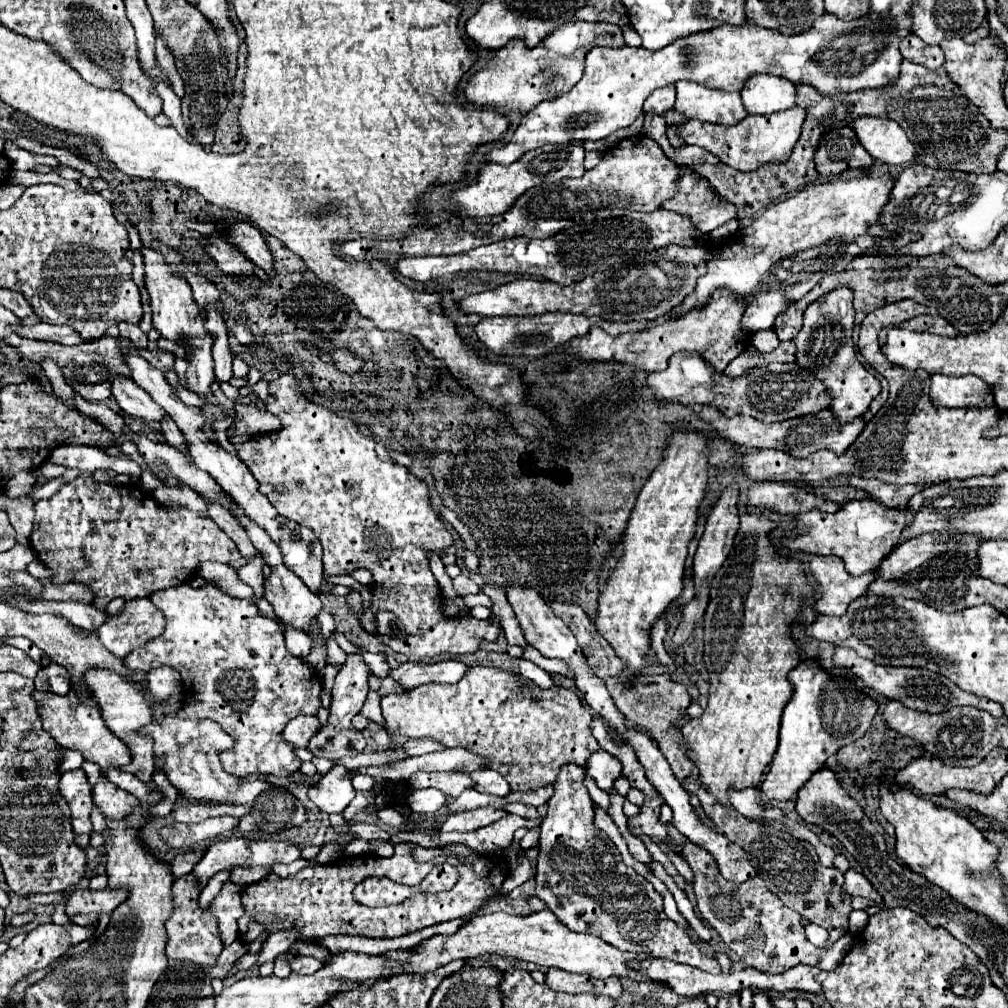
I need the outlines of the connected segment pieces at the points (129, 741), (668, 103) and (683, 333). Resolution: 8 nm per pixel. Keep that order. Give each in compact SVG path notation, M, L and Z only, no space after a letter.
M90 669L86 675L84 675L84 685L88 687L88 691L92 691L96 703L100 705L100 711L102 711L102 717L106 721L106 725L110 727L110 731L122 739L128 749L130 749L130 755L132 755L132 761L122 767L122 771L128 771L132 775L136 775L146 787L150 787L150 791L158 791L156 783L152 781L152 775L154 775L154 751L152 751L152 737L144 737L140 735L140 729L148 723L152 723L152 707L150 707L150 701L146 699L146 691L144 687L134 681L134 679L126 679L114 671L106 671L106 669Z
M668 85L668 87L662 87L662 89L656 89L644 103L644 113L666 113L674 107L674 101L676 101L676 87L674 85Z
M716 289L704 307L688 311L676 319L670 319L664 325L648 327L644 331L612 337L602 327L594 325L588 335L572 339L568 355L580 355L580 359L618 361L618 363L638 365L654 373L654 371L664 371L668 367L668 359L674 353L686 349L686 351L700 353L708 363L712 363L712 367L716 367L716 371L724 371L726 365L748 347L748 335L744 333L744 327L742 327L742 315L746 307L748 307L748 301L744 297L732 295L732 291L728 289Z

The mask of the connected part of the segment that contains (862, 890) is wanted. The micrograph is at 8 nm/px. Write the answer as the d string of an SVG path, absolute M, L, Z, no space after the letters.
M848 869L848 871L844 873L844 877L846 877L846 883L842 885L842 889L844 889L848 895L852 895L852 897L860 895L860 897L872 899L872 901L876 901L878 905L882 905L880 895L876 893L876 889L870 885L870 881L868 881L862 873L858 873L858 871L854 871L854 869Z

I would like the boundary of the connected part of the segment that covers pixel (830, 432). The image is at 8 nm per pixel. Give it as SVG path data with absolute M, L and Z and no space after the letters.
M706 405L698 411L698 415L708 421L718 435L738 443L738 445L744 445L744 447L754 447L754 449L780 449L780 451L786 451L794 457L808 457L820 449L830 449L834 451L836 455L842 455L854 441L856 437L862 433L864 429L864 419L854 419L854 421L848 421L848 423L840 423L830 409L822 409L820 413L816 415L804 415L800 419L788 419L788 421L782 421L782 423L760 423L758 419L752 419L752 417L746 417L746 415L734 415L734 417L724 417L716 407L712 405Z

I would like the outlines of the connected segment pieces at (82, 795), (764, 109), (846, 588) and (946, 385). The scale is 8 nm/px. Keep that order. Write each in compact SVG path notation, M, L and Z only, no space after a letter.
M82 769L66 771L60 777L60 793L66 799L70 811L72 811L72 827L74 833L92 833L92 787L86 779L86 773Z
M754 75L740 91L748 113L776 113L796 105L796 87L774 75Z
M812 555L810 573L816 583L820 599L814 609L820 615L844 615L848 605L866 595L868 585L876 581L876 573L864 573L862 577L852 577L842 559Z
M932 375L930 401L934 407L992 407L992 395L988 385L976 375L950 377L950 375Z

